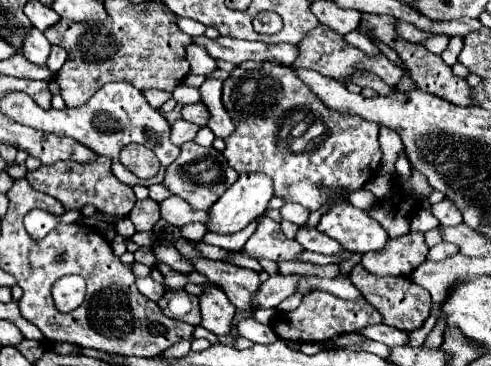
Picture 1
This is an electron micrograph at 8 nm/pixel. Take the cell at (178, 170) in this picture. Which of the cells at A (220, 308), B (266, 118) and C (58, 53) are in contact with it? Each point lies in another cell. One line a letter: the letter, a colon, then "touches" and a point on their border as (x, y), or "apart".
A: apart
B: touches (229, 164)
C: apart

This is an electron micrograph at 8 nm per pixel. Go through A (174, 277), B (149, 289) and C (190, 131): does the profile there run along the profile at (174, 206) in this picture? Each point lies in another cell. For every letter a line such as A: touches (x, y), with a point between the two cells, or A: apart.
A: apart
B: apart
C: apart

